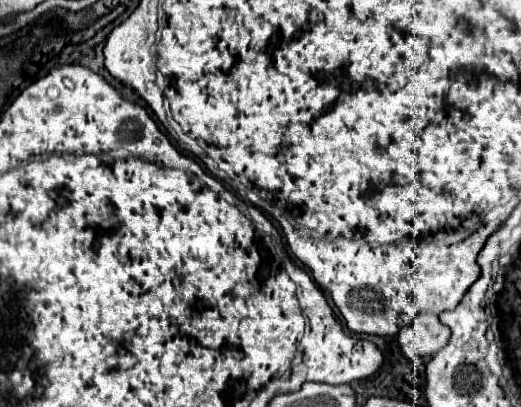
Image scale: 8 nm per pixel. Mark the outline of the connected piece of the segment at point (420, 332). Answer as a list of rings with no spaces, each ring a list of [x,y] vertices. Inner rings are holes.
[[[418,314],[416,320],[398,334],[398,342],[410,358],[434,356],[450,338],[448,326],[436,314]]]

